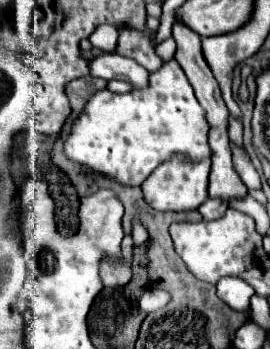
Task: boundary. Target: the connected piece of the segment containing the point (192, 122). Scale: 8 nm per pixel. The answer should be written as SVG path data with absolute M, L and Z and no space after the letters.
M176 60L150 74L148 86L126 94L100 90L88 98L64 142L64 156L122 186L140 186L162 162L176 154L200 162L212 158L206 112Z

